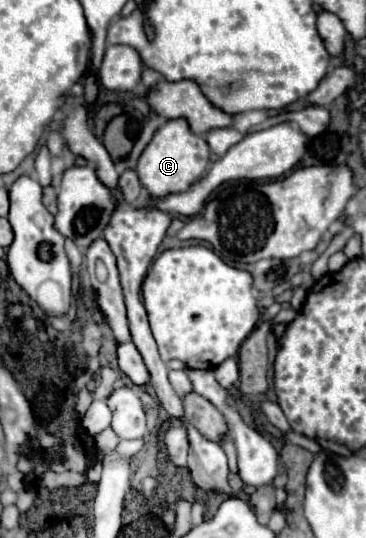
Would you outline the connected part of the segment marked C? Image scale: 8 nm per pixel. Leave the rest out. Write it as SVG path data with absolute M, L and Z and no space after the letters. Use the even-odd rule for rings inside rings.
M184 117L168 119L152 137L148 147L142 151L138 161L138 177L142 177L142 185L148 189L152 197L164 197L166 193L186 191L210 163L210 147L204 137L192 133L188 121Z

